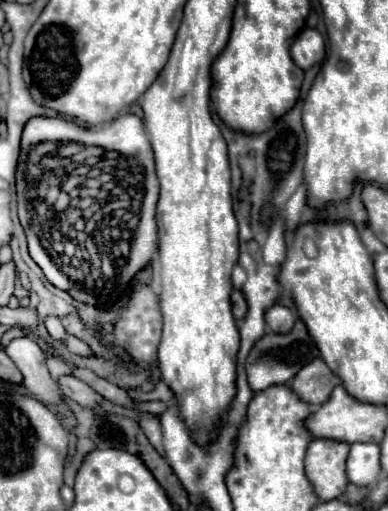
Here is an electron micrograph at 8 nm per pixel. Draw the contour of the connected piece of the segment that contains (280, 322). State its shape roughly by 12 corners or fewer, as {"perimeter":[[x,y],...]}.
{"perimeter":[[282,305],[266,309],[266,325],[274,333],[288,333],[294,315]]}

